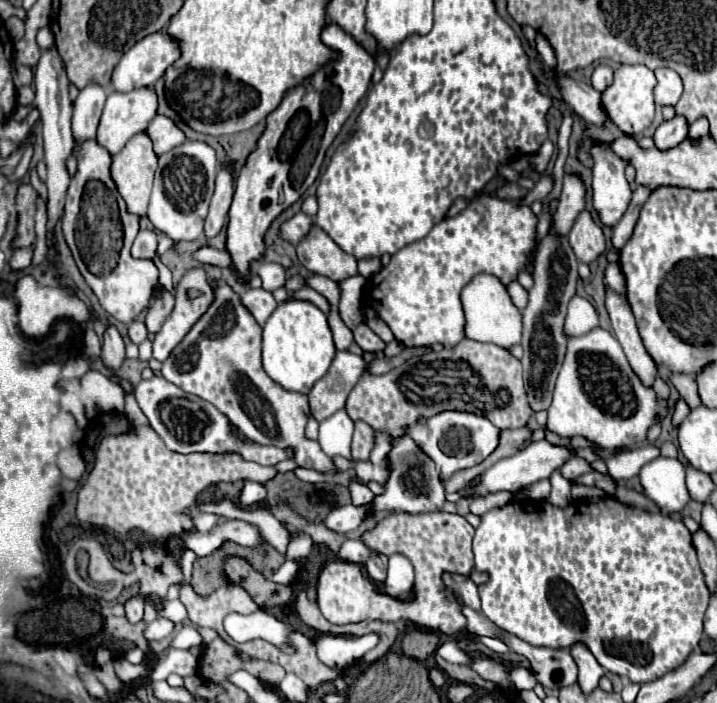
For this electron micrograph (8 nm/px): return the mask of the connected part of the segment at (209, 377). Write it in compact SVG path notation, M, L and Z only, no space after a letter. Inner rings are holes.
M216 282L218 294L214 300L214 306L192 326L190 334L172 350L170 358L162 364L162 376L182 388L188 394L196 394L208 402L212 402L222 414L226 414L242 434L248 438L254 438L254 442L272 444L272 446L298 446L298 454L294 454L294 462L302 468L316 470L320 474L332 476L336 474L336 466L330 456L326 456L316 440L302 438L306 420L310 418L308 408L308 396L306 394L294 394L288 390L282 390L276 382L270 382L270 376L262 370L260 362L260 350L262 350L262 328L254 318L250 318L250 312L242 306L240 296L224 282Z

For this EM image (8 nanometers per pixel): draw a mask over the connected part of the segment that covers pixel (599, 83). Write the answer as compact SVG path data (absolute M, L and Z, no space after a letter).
M598 66L598 68L594 70L590 82L592 82L592 86L594 86L598 92L604 92L604 90L610 86L610 82L612 82L612 68L610 68L610 66Z

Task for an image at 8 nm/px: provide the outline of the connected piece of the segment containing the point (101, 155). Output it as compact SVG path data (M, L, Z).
M86 140L74 146L76 162L78 162L78 170L70 180L68 190L82 190L84 196L84 186L88 180L100 180L108 186L108 190L116 190L112 178L110 178L110 154L106 154L106 150L102 150L94 140Z

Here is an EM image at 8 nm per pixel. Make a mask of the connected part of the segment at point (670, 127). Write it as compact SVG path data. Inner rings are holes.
M672 118L668 122L662 122L654 134L654 146L658 150L670 150L676 148L678 144L682 144L684 136L688 134L688 126L686 122L682 122L682 118Z

